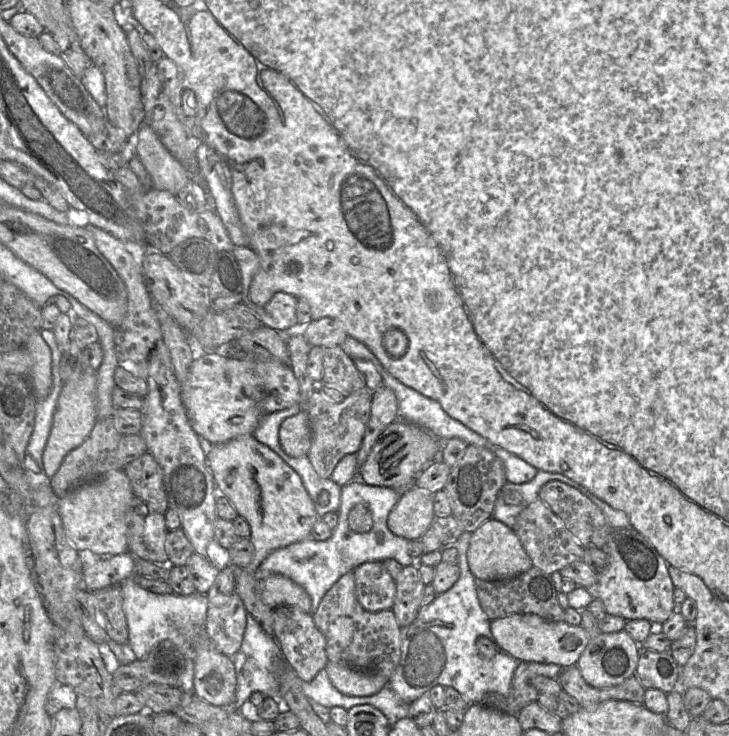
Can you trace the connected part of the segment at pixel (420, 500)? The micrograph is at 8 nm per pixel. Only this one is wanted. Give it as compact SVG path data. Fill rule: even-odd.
M414 486L403 493L391 509L387 525L397 536L408 540L420 540L435 518L433 493Z

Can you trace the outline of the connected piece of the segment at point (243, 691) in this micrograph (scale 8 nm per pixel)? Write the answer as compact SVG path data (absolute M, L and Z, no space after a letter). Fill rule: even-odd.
M250 614L247 615L247 624L239 650L233 657L236 673L236 695L234 702L221 708L238 709L249 699L253 692L260 692L265 697L273 698L277 703L286 705L280 695L279 662L282 654L278 642L271 635L264 632L260 624Z

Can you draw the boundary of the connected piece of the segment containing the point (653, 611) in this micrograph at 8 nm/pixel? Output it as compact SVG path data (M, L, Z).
M634 527L615 528L604 548L608 563L598 570L593 597L599 598L608 615L620 616L626 621L646 619L660 627L675 611L674 584L669 564L652 543Z

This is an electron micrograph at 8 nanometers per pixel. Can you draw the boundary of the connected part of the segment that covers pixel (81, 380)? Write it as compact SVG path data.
M75 368L69 378L63 382L42 457L44 473L48 478L56 474L68 453L79 447L93 430L97 421L96 382L97 372L82 368Z

